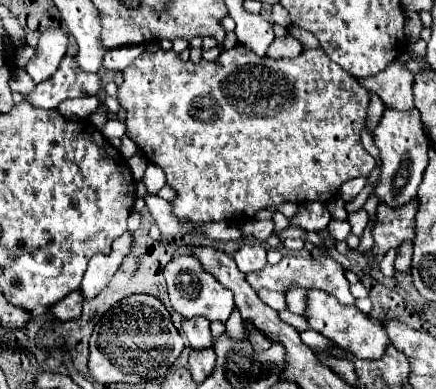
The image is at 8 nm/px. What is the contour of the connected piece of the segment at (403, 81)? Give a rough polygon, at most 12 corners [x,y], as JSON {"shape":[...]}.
{"shape":[[398,60],[374,78],[358,78],[386,106],[408,110],[414,74]]}

